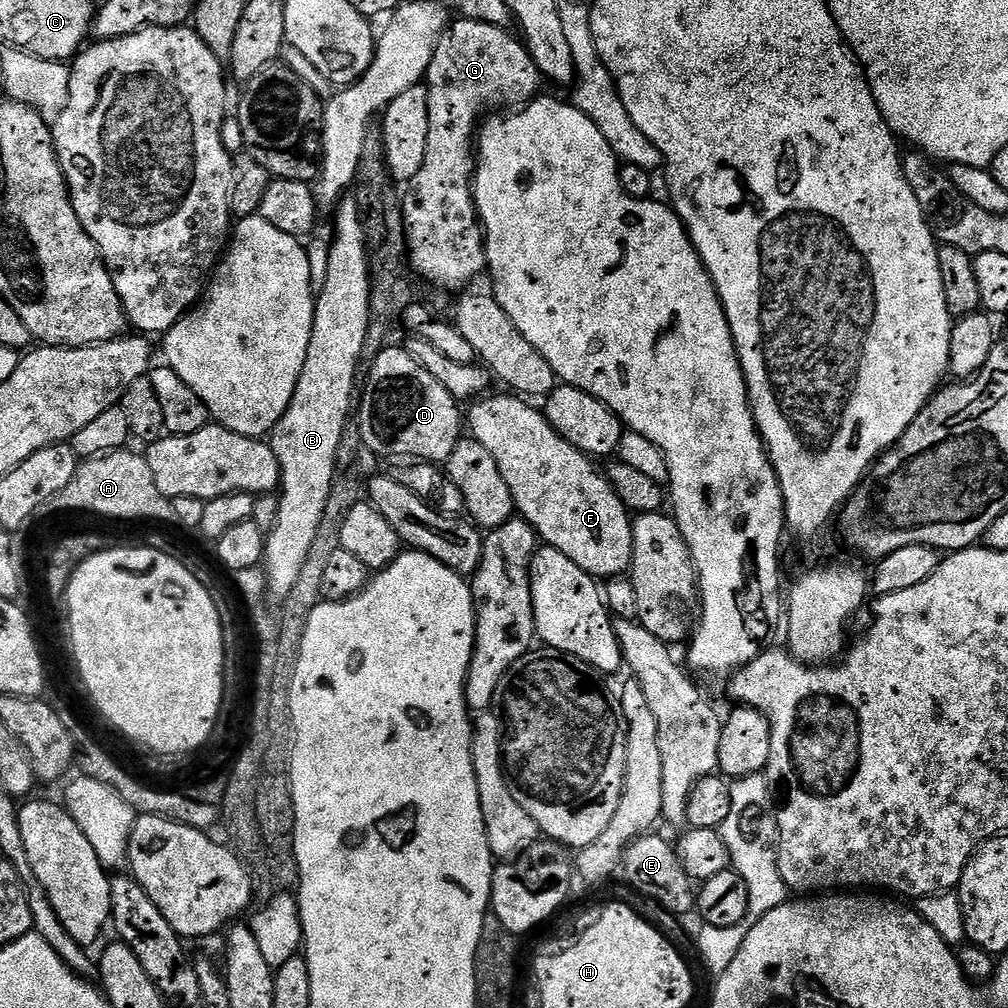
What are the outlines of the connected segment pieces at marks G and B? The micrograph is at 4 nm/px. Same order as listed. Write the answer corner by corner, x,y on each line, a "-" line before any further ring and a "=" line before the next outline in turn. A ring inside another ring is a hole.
453,19
442,34
428,67
426,84
430,102
430,138
426,138
426,162
422,162
422,170
418,170
418,174
407,181
408,193
404,192
402,196
406,260
411,271
413,268
426,283
433,284
436,288
445,288
448,292
456,292
455,294
463,293
467,289
464,287
475,276
483,277
488,266
484,230
480,215
476,212
474,195
474,137
478,125
486,114
503,109
500,108
503,104
523,106
529,100
535,100
542,92
542,77
538,66
534,66
534,60
524,49
523,43
510,33
508,28
490,26
486,22
=
352,198
341,200
334,215
336,215
336,237
331,237
330,240
329,276
316,296
316,313
312,323
310,346
306,350
306,362
302,366
302,374
298,378
298,386
294,390
294,398
290,398
286,414
282,414
282,418
270,433
270,443
280,467
278,489
280,505
278,522
266,536
262,564
266,569
267,591
271,595
273,592
276,596
288,596
295,590
296,583
304,572
304,563
307,562
308,555
316,544
320,523
324,520
324,514
329,511
328,499
335,472
335,455
338,452
343,427
350,417
348,407
354,402
352,392
356,388
355,368
362,354
367,327
370,326
371,266
368,236
364,233
366,225
359,217
359,210

